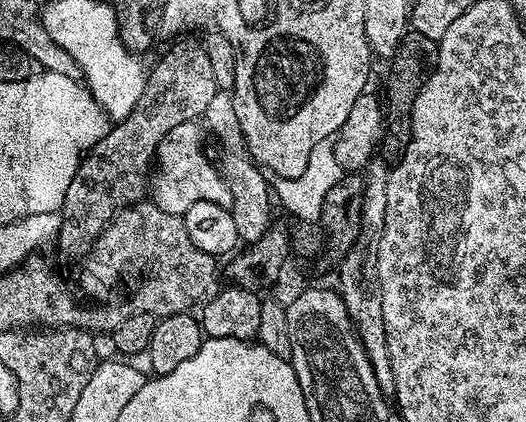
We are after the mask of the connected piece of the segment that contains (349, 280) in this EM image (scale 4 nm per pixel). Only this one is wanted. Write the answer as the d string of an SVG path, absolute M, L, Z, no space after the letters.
M379 155L369 160L364 170L365 190L363 191L363 211L359 223L359 239L351 243L351 251L336 266L337 285L357 337L363 343L367 359L375 371L375 379L382 393L395 394L395 375L391 371L391 351L387 351L387 327L383 323L383 295L377 282L377 256L379 239L383 239L383 223L387 217L387 183L390 162Z

